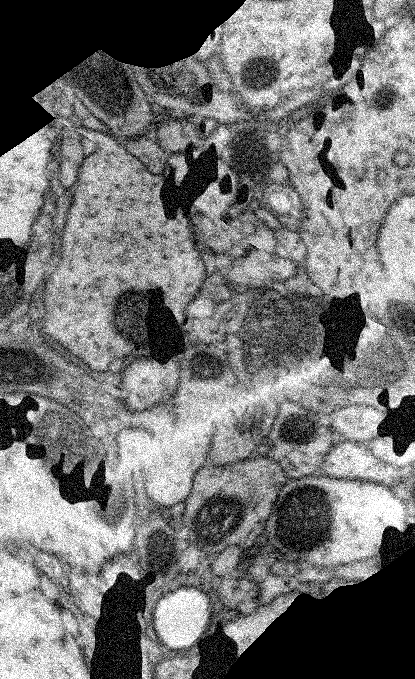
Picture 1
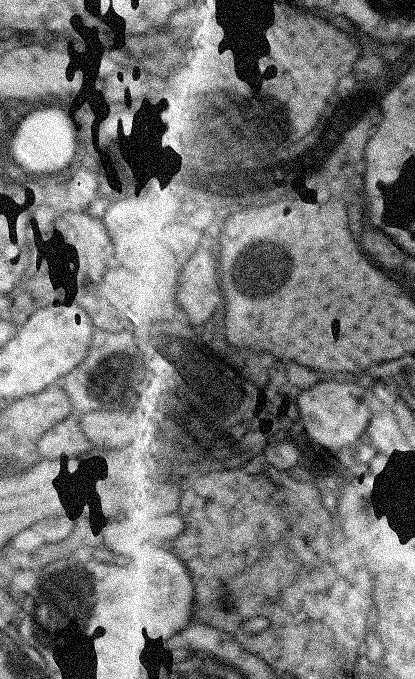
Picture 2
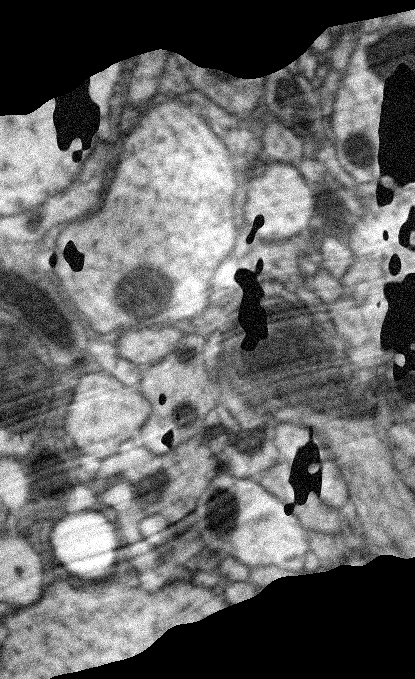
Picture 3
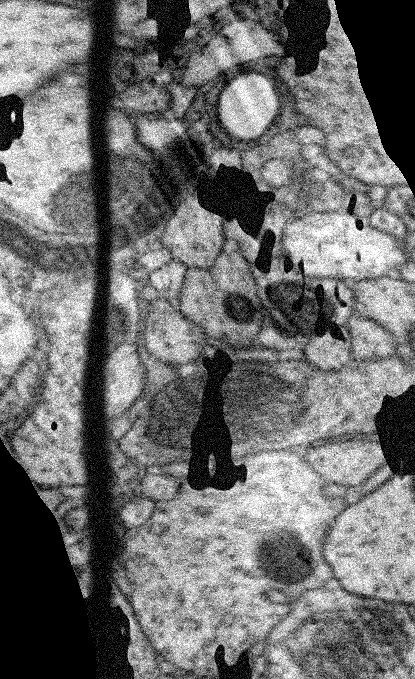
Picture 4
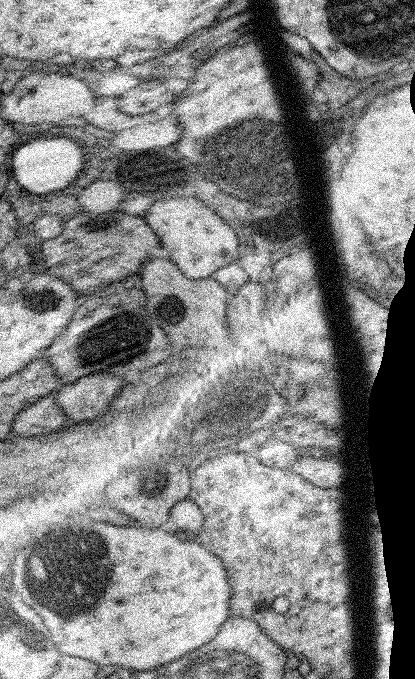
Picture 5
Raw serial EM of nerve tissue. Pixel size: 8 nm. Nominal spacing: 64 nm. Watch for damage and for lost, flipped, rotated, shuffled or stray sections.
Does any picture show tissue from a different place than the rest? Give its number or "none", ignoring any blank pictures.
none

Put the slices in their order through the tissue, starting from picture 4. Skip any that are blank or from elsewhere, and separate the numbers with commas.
4, 2, 5, 3, 1

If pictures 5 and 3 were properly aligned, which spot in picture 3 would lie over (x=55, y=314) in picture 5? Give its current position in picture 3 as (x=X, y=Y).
(x=227, y=483)

